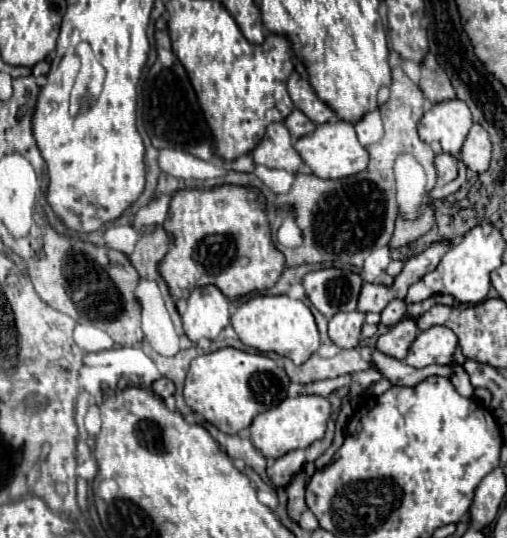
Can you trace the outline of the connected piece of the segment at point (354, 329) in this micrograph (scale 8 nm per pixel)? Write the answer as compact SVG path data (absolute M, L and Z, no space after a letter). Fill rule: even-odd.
M359 311L351 313L337 313L329 321L329 337L339 349L353 349L359 343L361 325L365 321L365 315Z

